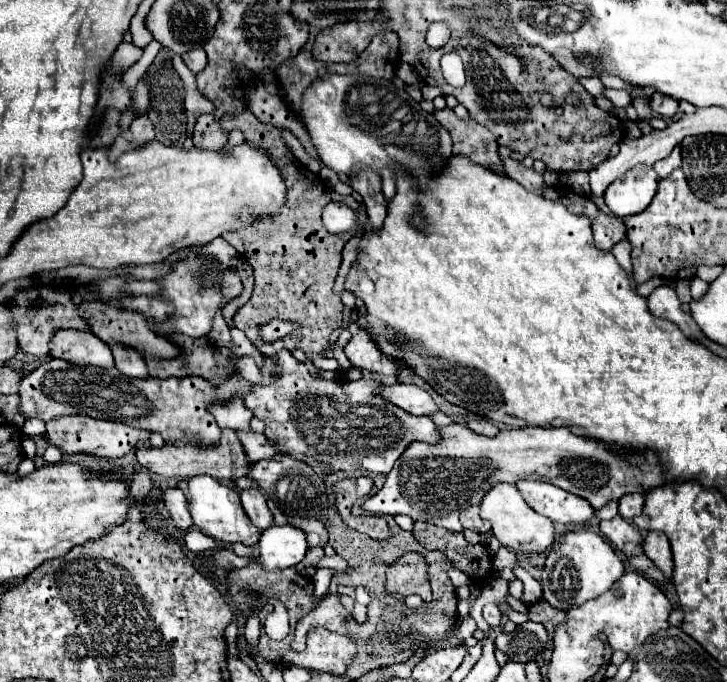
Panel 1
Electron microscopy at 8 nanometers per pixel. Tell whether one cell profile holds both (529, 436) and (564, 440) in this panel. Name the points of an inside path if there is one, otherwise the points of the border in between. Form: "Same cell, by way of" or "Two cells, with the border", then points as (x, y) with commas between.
Same cell, by way of (546, 443)

